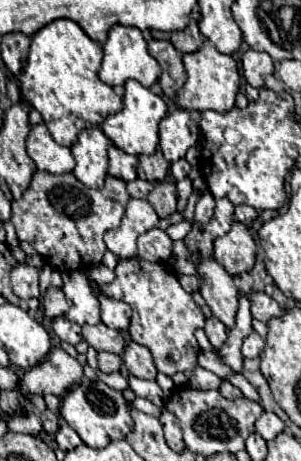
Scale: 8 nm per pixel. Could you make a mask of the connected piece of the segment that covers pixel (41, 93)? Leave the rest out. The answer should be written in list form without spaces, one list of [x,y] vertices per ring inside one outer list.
[[[54,20],[32,38],[28,60],[18,76],[22,98],[42,114],[48,132],[62,146],[70,148],[80,130],[100,126],[106,116],[122,110],[122,98],[98,78],[100,62],[102,46],[72,20]]]

